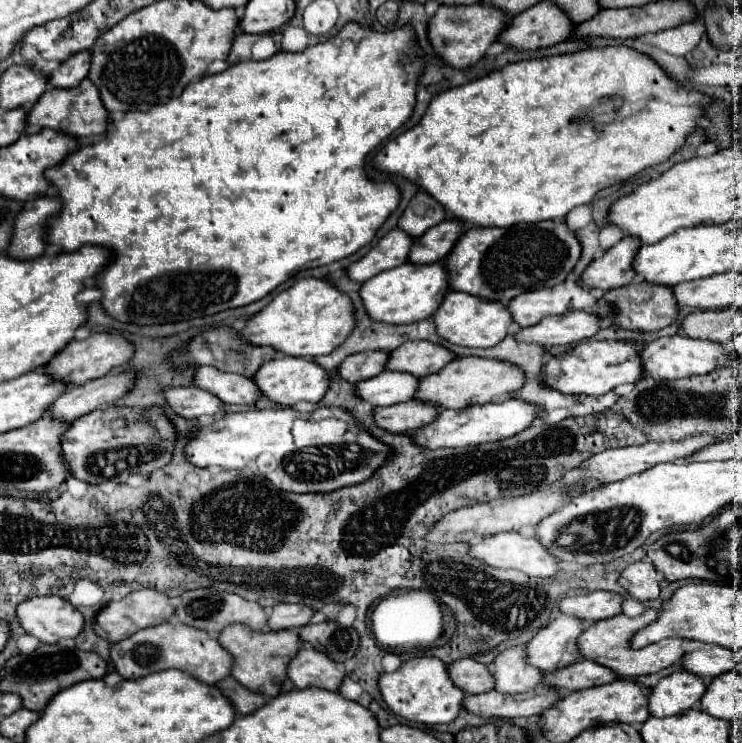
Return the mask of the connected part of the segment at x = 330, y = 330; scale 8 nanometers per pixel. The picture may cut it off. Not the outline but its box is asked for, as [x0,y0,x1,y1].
[238,278,354,358]

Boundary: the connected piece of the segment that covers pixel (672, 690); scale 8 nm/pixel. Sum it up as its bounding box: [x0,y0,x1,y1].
[650,670,708,718]

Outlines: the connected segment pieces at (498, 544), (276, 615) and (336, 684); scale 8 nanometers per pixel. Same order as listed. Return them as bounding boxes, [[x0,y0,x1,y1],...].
[[470,532,562,578],[268,604,314,630],[288,648,348,690]]

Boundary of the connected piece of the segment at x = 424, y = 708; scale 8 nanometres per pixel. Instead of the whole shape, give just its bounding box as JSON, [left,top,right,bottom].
[380,656,464,724]

